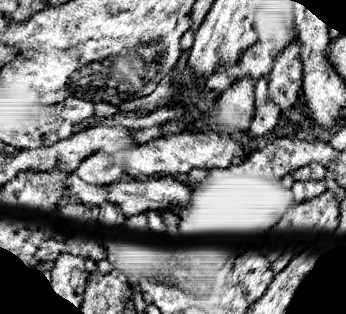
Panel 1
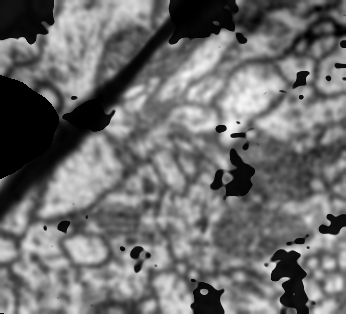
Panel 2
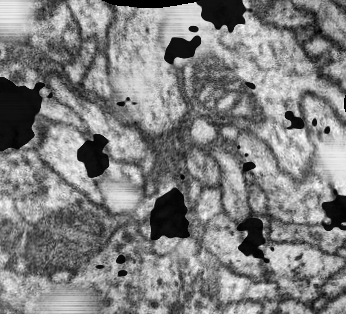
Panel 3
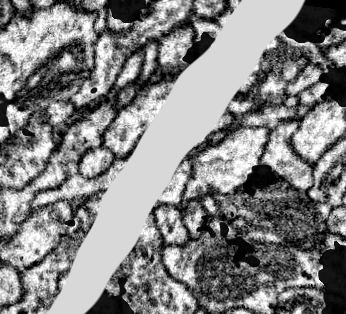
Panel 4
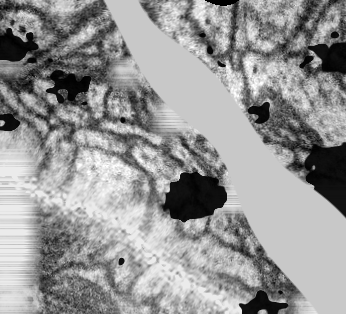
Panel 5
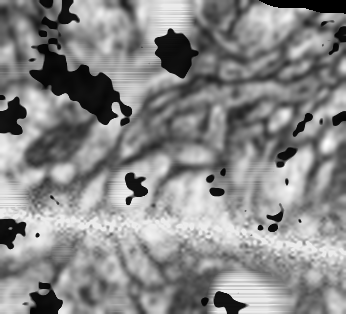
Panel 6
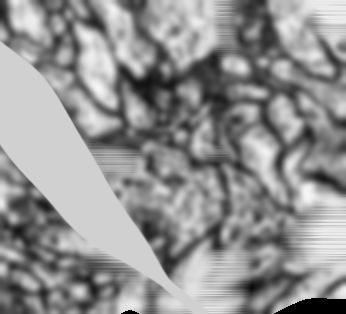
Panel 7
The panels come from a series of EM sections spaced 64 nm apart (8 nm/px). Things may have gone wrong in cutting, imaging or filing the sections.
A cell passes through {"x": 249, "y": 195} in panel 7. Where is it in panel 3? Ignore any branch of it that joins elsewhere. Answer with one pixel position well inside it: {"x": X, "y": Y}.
{"x": 207, "y": 289}

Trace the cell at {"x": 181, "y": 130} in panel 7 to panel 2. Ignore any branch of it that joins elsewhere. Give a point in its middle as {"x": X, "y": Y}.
{"x": 187, "y": 164}

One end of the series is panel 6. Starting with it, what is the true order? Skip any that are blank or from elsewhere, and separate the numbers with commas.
6, 5, 4, 1, 2, 3, 7

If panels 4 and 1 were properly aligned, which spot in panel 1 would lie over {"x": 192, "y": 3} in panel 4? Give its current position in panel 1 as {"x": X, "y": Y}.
{"x": 265, "y": 69}

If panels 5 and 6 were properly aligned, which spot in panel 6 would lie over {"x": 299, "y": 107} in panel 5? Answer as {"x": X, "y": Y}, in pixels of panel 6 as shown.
{"x": 44, "y": 118}

